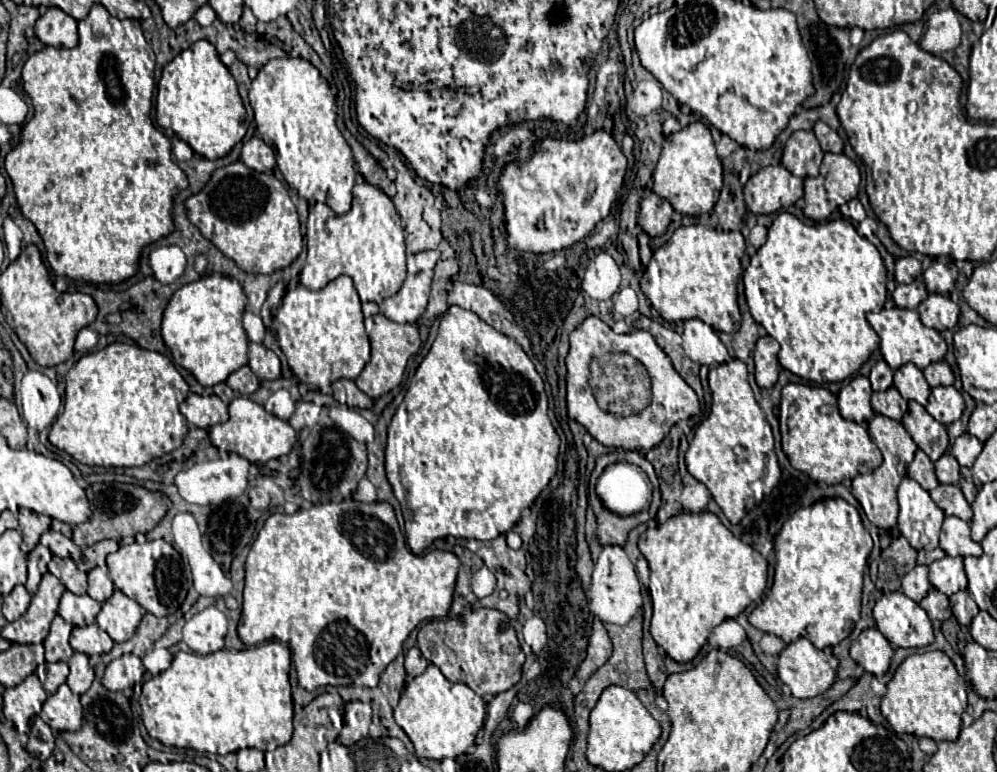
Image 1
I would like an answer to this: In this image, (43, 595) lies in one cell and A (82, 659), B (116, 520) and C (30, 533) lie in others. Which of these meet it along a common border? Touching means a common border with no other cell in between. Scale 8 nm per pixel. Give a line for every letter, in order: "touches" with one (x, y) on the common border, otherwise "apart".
A: apart
B: apart
C: apart

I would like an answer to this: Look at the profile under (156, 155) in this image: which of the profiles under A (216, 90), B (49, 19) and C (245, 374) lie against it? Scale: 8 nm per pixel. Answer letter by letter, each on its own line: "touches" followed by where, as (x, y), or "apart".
A: touches (152, 109)
B: touches (67, 47)
C: apart

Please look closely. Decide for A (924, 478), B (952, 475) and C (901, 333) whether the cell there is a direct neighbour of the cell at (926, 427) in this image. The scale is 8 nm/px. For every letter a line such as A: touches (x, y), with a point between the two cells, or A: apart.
A: touches (926, 454)
B: touches (940, 456)
C: apart

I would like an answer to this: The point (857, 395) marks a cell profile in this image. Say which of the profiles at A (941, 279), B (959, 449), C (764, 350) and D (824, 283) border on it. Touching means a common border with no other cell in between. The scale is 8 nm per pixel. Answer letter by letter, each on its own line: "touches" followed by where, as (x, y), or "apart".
A: apart
B: apart
C: apart
D: touches (851, 377)

